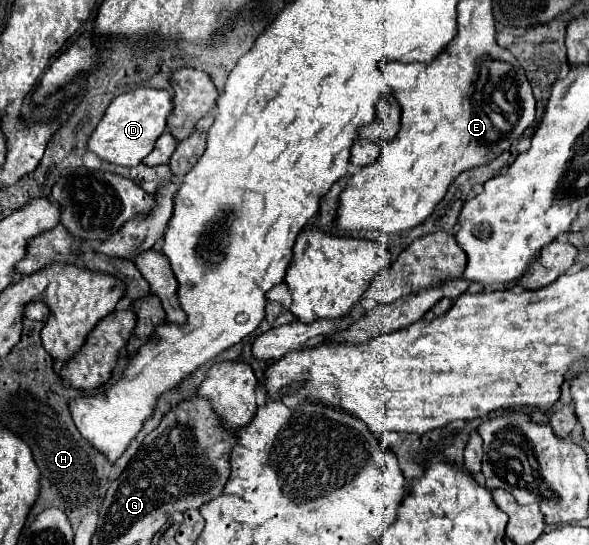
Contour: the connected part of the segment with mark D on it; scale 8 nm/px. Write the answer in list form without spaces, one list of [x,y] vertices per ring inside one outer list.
[[[145,87],[131,89],[111,101],[103,119],[87,139],[87,149],[93,151],[103,161],[123,167],[135,167],[143,161],[143,157],[149,155],[149,151],[155,147],[157,137],[165,131],[165,119],[171,113],[171,109],[173,103],[169,91]]]

